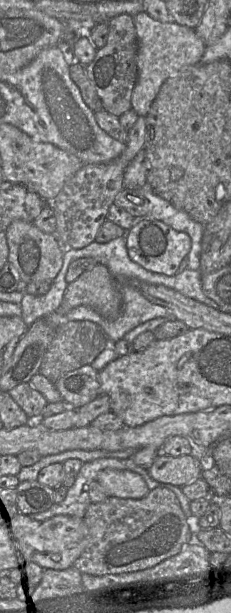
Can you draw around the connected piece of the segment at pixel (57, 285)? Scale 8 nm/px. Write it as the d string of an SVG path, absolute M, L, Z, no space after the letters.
M61 267L51 282L48 292L41 296L24 293L21 306L21 318L30 327L36 320L47 318L61 305L68 283L65 280L68 267Z

